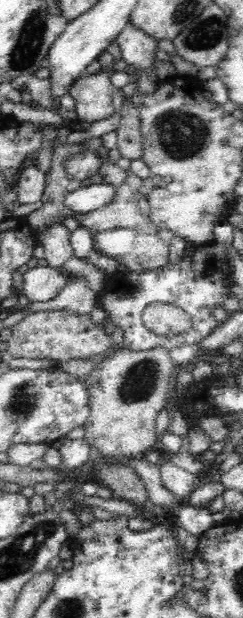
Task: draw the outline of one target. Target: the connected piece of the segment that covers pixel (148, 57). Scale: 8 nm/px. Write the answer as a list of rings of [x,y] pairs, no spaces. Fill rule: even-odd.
[[[129,20],[123,28],[123,32],[119,34],[117,44],[123,48],[121,52],[123,52],[125,62],[133,64],[133,68],[151,72],[151,66],[153,66],[153,60],[155,60],[153,52],[157,48],[155,36],[147,34],[139,26],[135,26],[133,20]]]

